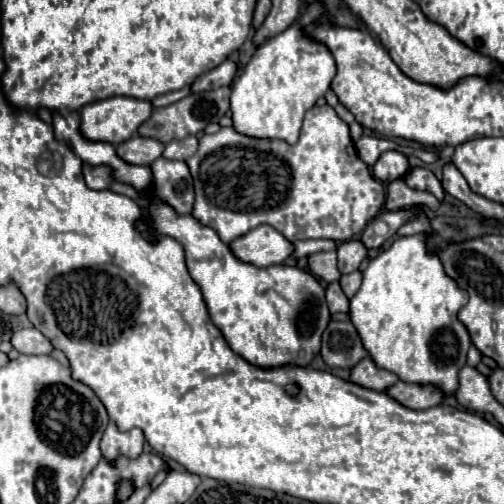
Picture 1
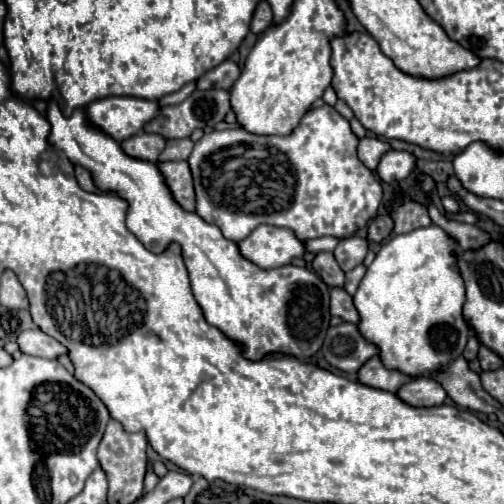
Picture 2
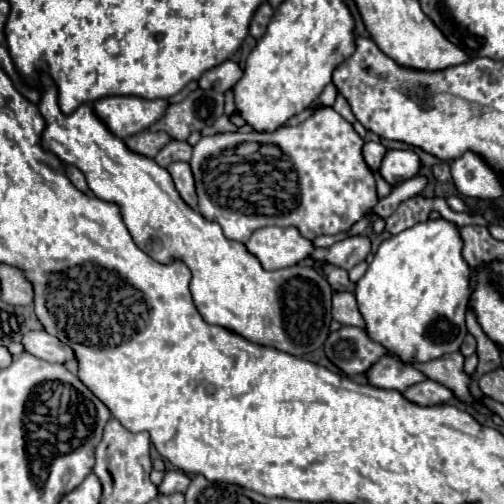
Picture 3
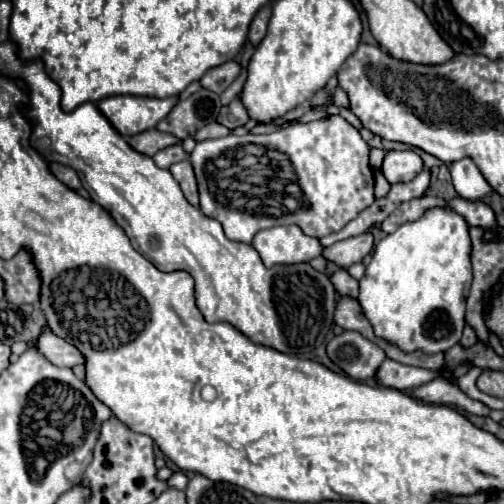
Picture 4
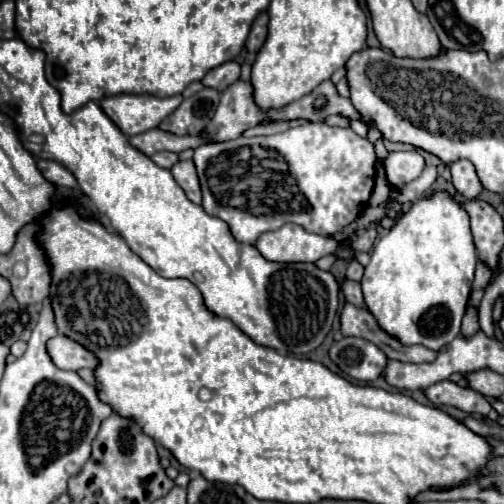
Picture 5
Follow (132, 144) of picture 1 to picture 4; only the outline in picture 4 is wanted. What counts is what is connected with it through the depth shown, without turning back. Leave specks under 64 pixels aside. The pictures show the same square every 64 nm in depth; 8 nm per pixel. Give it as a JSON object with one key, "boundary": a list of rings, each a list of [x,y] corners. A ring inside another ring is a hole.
{"boundary":[[[154,128],[128,138],[128,144],[130,144],[134,150],[138,150],[138,152],[142,152],[142,154],[146,154],[146,156],[154,156],[158,150],[162,150],[162,148],[166,148],[166,146],[172,146],[172,144],[176,144],[176,142],[178,142],[176,136],[158,132],[158,130],[154,130]]]}

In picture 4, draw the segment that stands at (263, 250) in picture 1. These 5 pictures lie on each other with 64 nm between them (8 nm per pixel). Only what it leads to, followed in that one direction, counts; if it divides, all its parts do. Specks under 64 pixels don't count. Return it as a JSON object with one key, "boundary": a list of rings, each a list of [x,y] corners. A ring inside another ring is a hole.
{"boundary":[[[274,226],[260,230],[254,236],[252,246],[256,252],[260,252],[266,268],[274,268],[278,264],[308,262],[322,254],[318,238],[306,236],[298,226]]]}

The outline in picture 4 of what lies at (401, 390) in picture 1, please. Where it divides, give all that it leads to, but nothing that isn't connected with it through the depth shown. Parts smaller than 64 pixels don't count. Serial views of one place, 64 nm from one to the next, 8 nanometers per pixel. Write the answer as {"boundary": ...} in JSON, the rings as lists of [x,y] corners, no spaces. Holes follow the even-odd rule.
{"boundary":[[[434,378],[434,380],[410,390],[410,396],[416,400],[422,400],[426,404],[446,404],[446,406],[458,404],[458,408],[462,408],[470,414],[476,414],[476,416],[488,416],[488,412],[490,412],[488,406],[484,406],[478,400],[468,398],[456,384],[452,384],[450,380],[444,380],[444,378]]]}

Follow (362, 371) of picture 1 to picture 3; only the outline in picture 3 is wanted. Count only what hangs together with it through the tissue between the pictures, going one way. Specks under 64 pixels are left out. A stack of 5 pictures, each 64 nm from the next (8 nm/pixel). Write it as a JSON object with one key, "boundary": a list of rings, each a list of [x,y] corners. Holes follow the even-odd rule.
{"boundary":[[[382,356],[368,368],[366,378],[376,388],[404,392],[408,386],[418,384],[426,376],[420,370],[416,370],[414,366],[404,366],[400,360],[392,358],[392,356]]]}

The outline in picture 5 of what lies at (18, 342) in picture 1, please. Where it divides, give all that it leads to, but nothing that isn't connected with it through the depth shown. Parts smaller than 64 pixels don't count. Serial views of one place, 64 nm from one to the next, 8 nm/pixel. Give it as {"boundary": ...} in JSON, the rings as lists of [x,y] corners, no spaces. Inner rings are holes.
{"boundary":[[[54,336],[46,342],[48,356],[62,370],[80,370],[80,368],[96,368],[96,356],[88,352],[84,346],[68,340],[66,336]]]}

